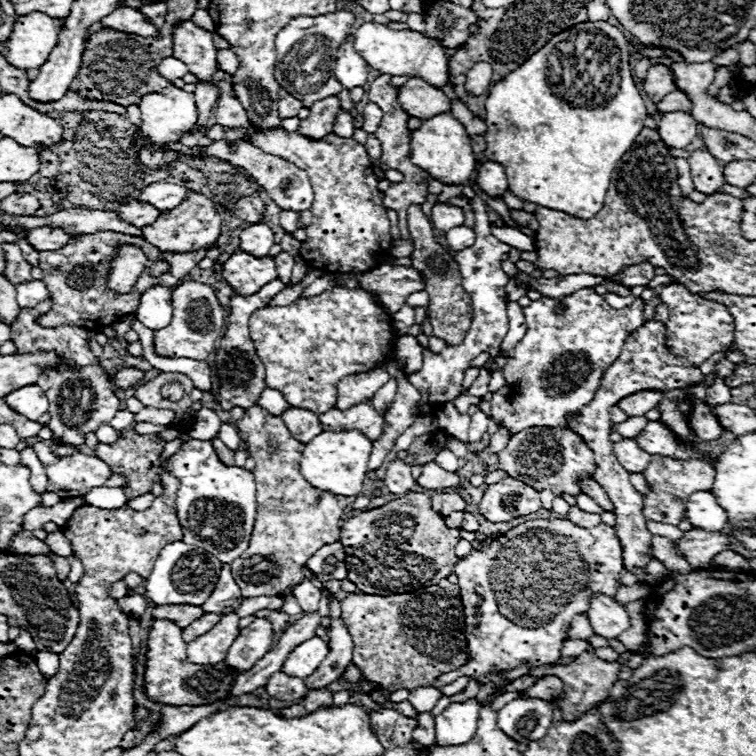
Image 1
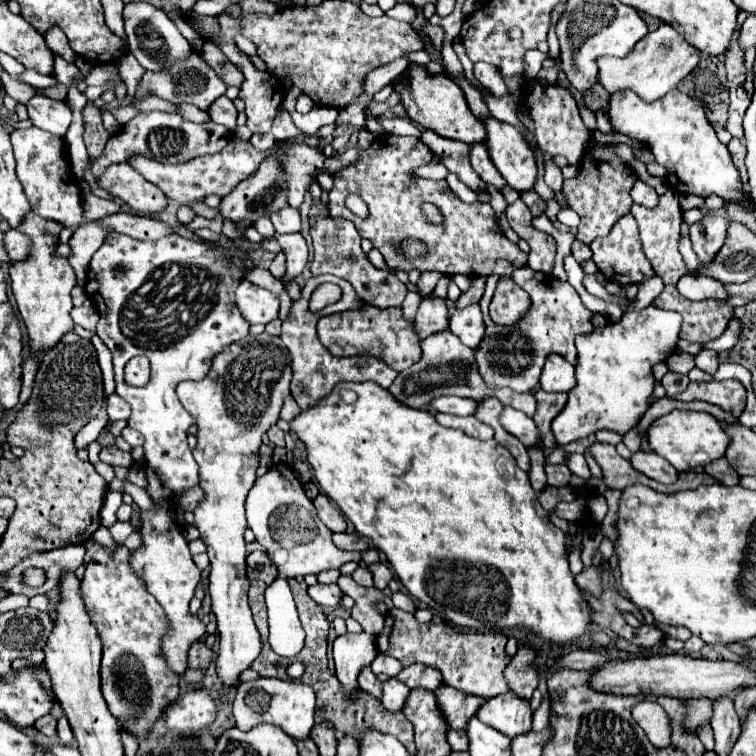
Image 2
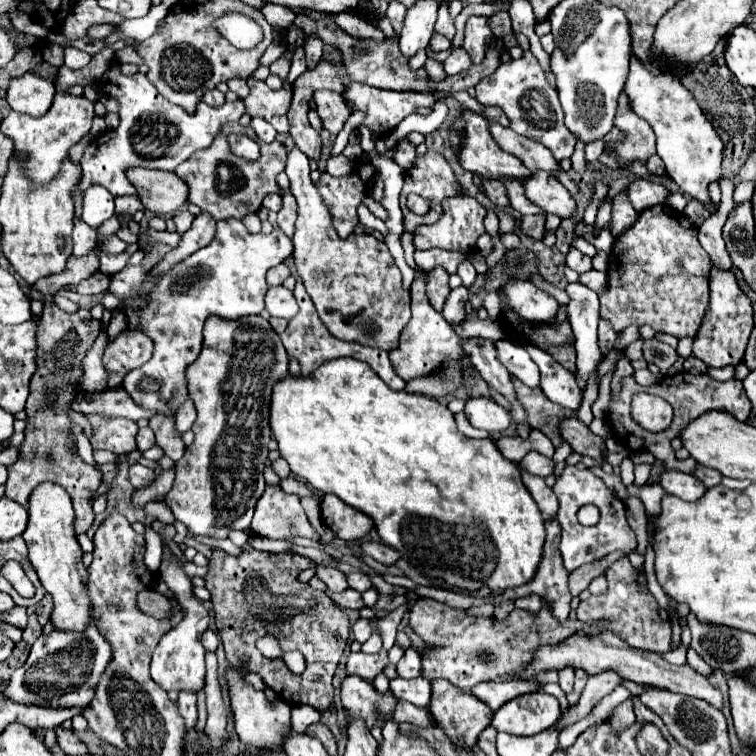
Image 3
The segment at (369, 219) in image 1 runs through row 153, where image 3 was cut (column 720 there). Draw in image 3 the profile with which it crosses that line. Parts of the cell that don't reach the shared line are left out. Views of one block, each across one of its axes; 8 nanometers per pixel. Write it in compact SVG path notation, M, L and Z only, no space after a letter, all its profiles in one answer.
M712 264L710 268L710 308L706 312L706 318L702 322L702 328L698 330L694 338L694 356L704 360L706 366L736 366L742 362L742 354L746 350L746 342L750 338L750 332L754 328L752 318L752 304L748 296L740 290L738 280L732 272L718 270L718 266Z

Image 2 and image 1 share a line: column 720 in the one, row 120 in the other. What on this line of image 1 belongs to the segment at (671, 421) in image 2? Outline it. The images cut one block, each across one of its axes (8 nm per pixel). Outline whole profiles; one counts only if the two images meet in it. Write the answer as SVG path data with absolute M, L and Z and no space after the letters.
M442 114L430 120L424 120L422 126L412 132L410 150L412 150L414 164L426 170L434 180L442 184L462 186L468 198L474 196L474 190L470 186L470 174L476 170L476 158L470 146L470 136L466 134L464 126L452 114Z

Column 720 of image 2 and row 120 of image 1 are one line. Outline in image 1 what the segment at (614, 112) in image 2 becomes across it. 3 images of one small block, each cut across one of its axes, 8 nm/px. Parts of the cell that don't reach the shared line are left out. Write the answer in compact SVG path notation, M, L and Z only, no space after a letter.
M170 84L166 90L162 90L158 94L146 94L140 102L140 110L142 110L142 128L138 132L142 134L144 140L148 140L146 148L140 152L140 162L144 166L158 168L160 164L176 160L176 152L168 150L170 154L162 154L162 152L158 152L158 148L164 146L166 142L178 142L184 132L194 128L194 124L198 120L198 108L194 102L194 92L184 92L184 90Z

